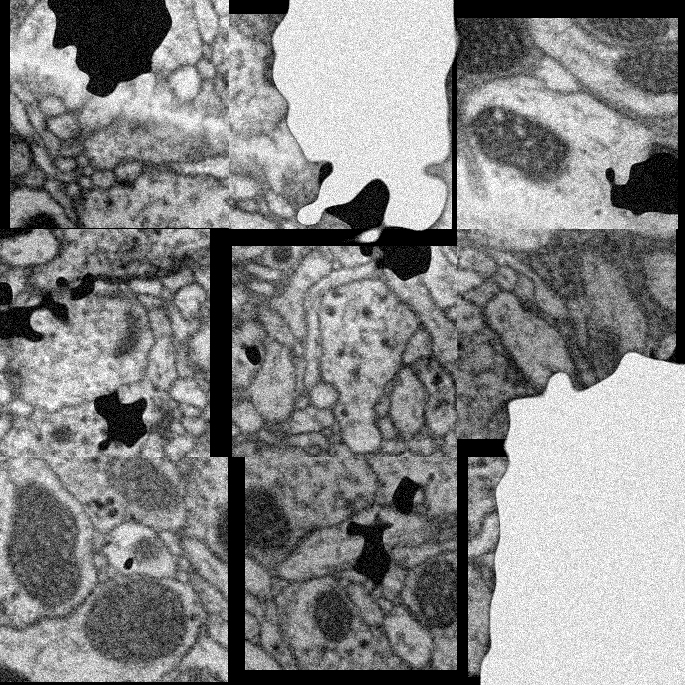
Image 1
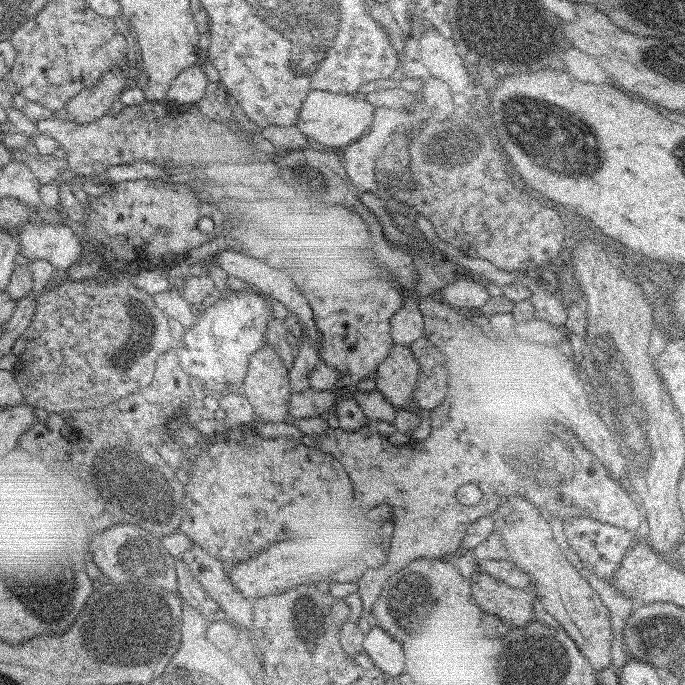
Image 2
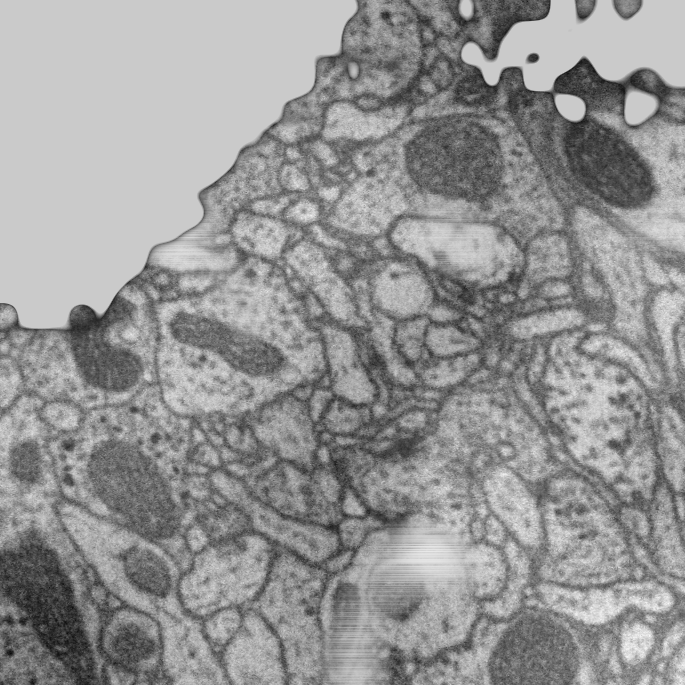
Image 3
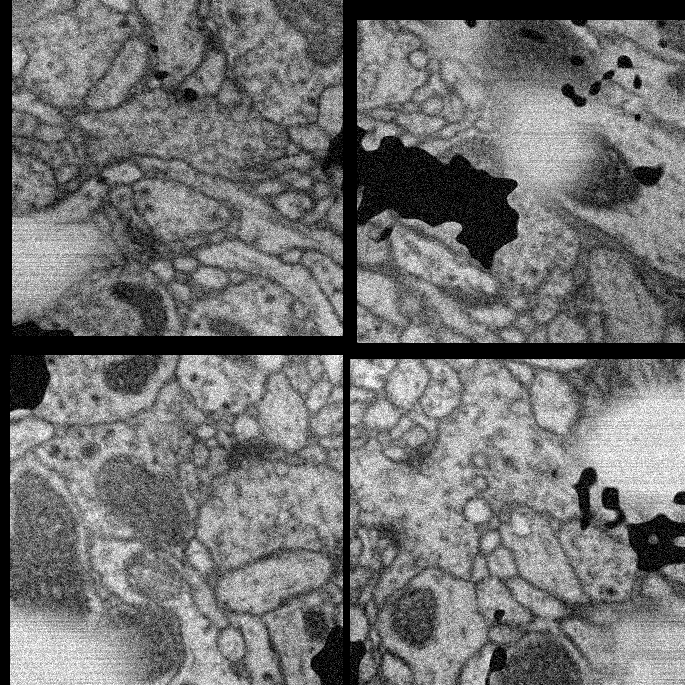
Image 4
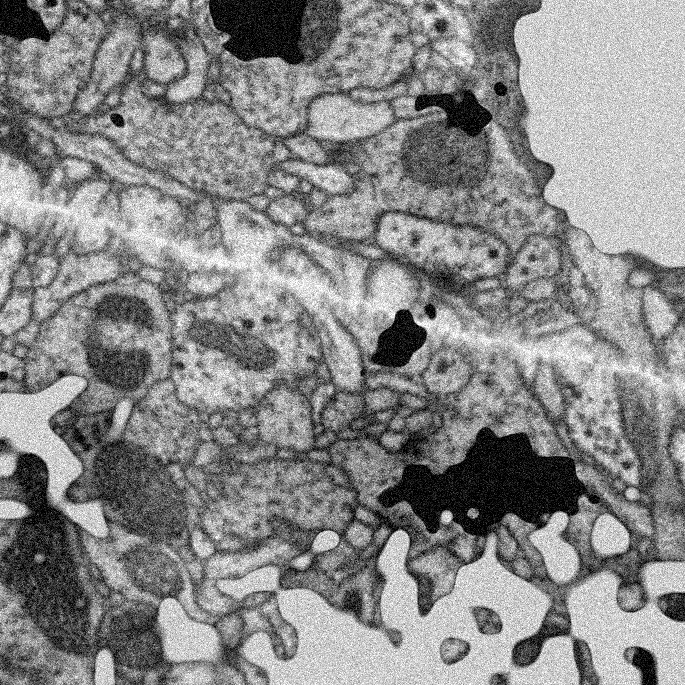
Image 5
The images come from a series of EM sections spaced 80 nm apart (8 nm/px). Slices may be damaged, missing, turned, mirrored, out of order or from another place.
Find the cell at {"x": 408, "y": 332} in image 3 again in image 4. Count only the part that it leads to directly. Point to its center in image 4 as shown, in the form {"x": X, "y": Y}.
{"x": 405, "y": 386}

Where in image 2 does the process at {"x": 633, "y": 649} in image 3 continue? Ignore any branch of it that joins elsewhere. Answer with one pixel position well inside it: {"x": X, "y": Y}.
{"x": 641, "y": 680}

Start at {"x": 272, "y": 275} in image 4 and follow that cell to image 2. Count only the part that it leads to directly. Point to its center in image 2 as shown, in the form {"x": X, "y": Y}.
{"x": 278, "y": 284}

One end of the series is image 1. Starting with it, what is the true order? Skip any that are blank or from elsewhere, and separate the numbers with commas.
1, 2, 4, 5, 3

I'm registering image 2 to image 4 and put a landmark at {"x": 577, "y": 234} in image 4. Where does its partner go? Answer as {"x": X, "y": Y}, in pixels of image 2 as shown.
{"x": 563, "y": 215}

